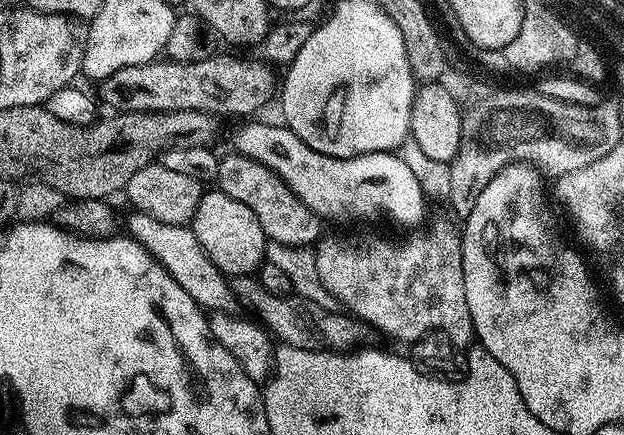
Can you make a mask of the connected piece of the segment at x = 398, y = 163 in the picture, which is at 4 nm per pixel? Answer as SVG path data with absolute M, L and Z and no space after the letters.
M257 121L248 122L251 124L240 131L232 150L267 165L321 220L369 219L376 211L386 211L397 219L413 219L420 213L425 203L421 183L397 153L372 151L340 159L311 149L290 127L253 122Z

